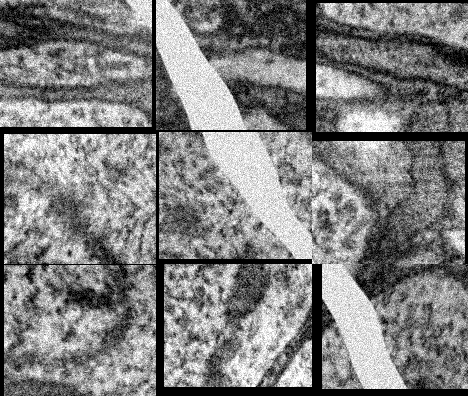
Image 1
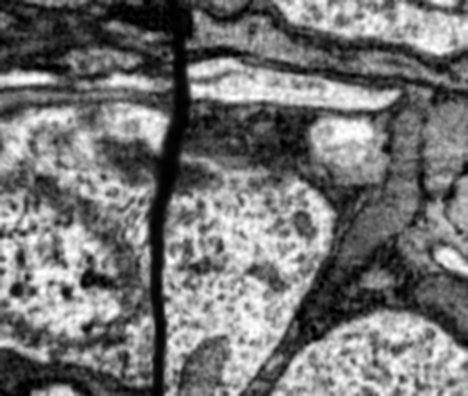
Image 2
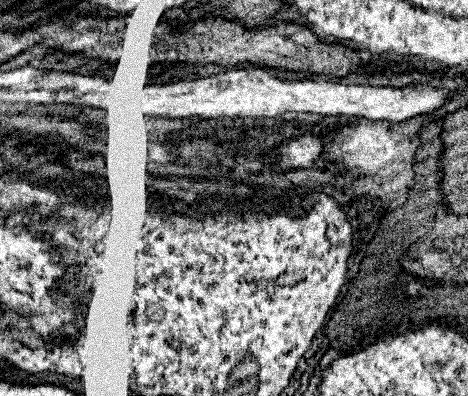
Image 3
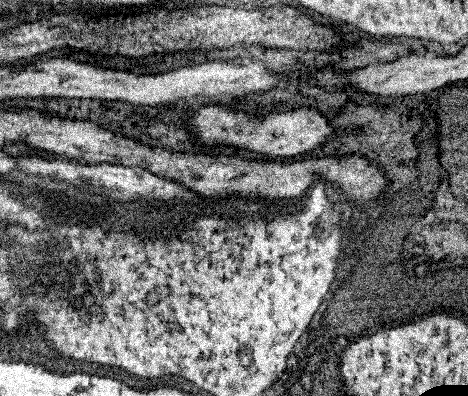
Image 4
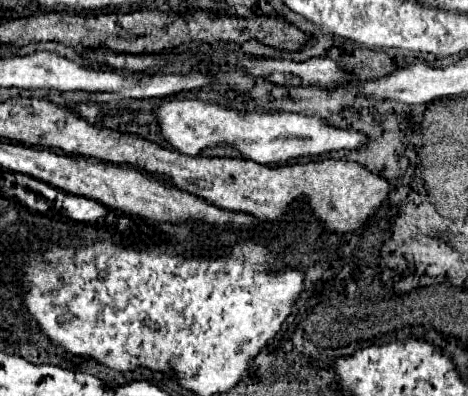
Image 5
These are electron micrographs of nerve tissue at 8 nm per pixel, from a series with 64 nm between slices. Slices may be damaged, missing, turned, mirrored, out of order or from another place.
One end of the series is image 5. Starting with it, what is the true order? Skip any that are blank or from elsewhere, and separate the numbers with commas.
5, 4, 3, 2, 1

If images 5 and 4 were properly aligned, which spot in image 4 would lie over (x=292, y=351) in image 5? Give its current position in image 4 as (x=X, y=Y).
(x=317, y=344)

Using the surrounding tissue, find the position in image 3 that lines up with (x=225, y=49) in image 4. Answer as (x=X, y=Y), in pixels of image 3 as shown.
(x=228, y=65)

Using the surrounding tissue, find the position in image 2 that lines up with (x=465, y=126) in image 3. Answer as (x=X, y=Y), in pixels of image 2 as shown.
(x=443, y=119)

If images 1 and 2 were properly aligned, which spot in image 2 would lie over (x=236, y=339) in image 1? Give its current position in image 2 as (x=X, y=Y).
(x=221, y=345)

